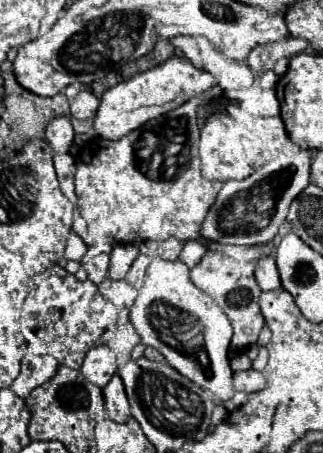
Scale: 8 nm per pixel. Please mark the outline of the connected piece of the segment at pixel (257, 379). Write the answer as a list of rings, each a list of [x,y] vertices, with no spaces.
[[[240,370],[234,374],[234,390],[242,390],[242,392],[258,392],[264,390],[266,386],[266,378],[262,376],[262,372],[258,370]]]

